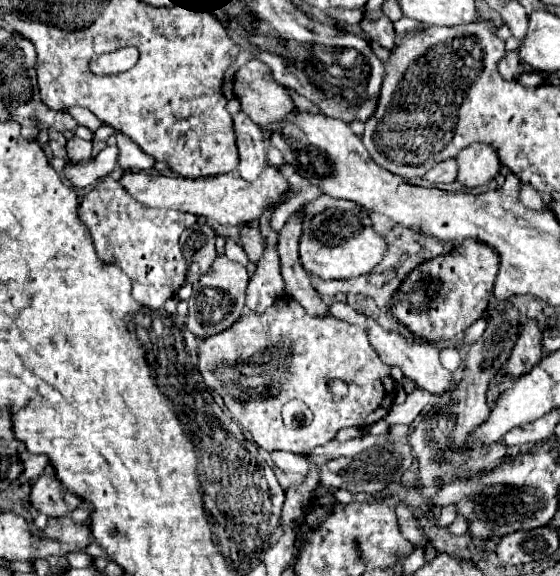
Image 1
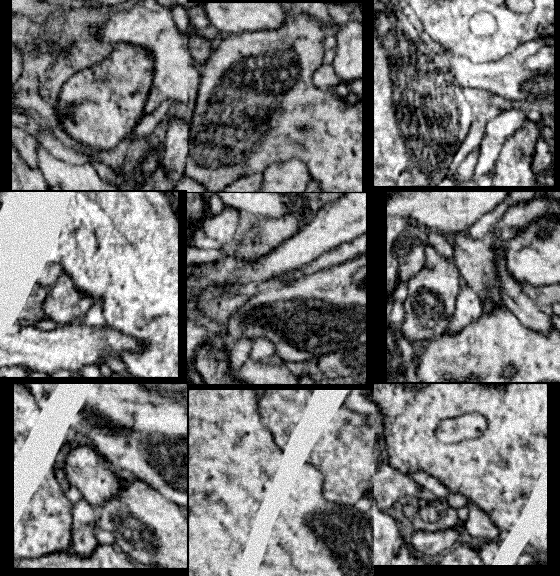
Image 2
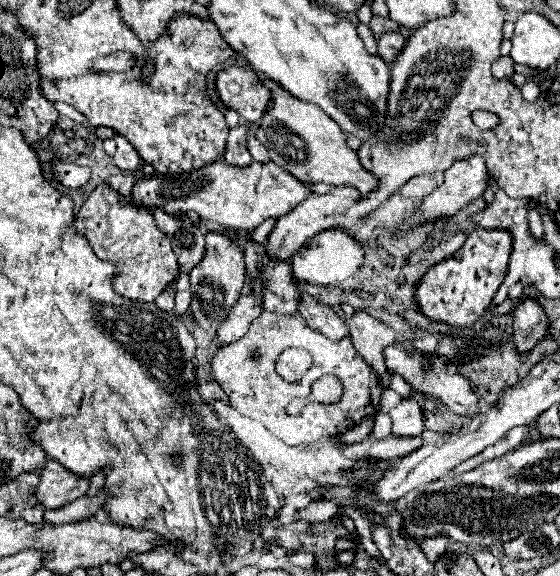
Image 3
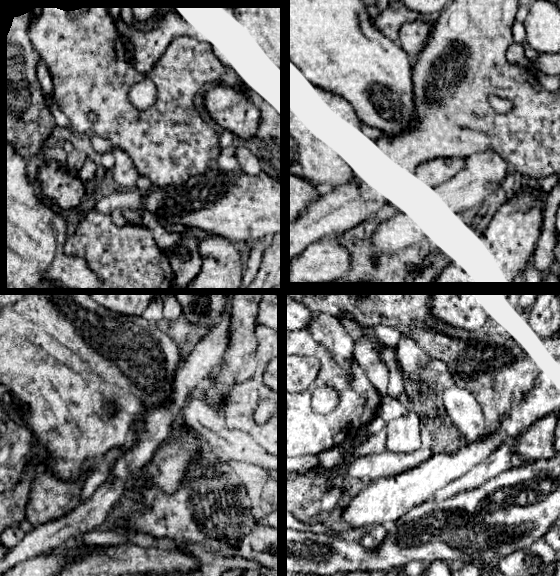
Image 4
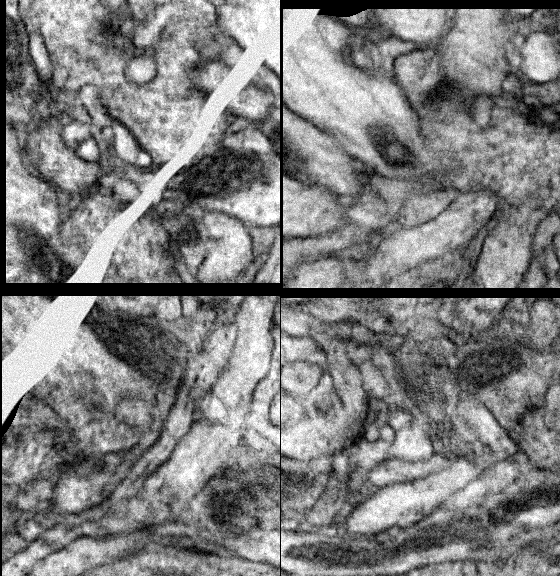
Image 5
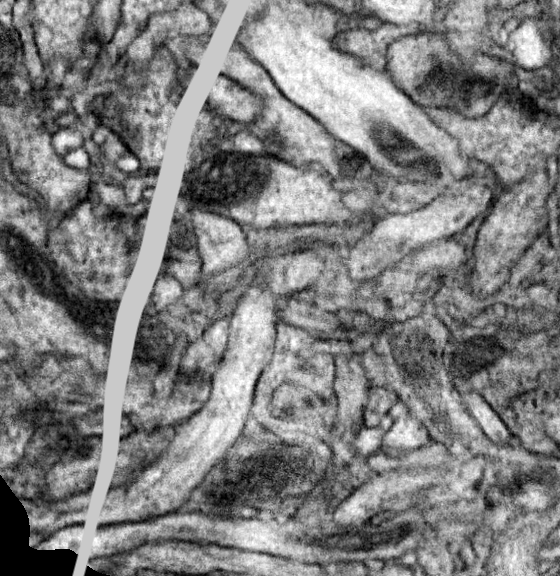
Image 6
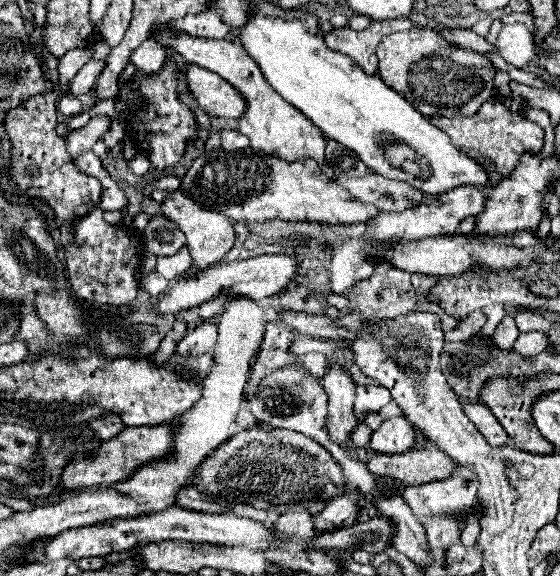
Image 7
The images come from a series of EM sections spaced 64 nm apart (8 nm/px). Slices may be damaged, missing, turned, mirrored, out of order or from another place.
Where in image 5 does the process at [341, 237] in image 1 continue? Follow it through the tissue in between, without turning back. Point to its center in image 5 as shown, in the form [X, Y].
[318, 276]

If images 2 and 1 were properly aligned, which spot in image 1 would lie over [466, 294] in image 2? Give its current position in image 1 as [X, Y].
[253, 290]

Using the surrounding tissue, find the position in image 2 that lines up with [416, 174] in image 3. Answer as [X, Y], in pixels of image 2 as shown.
[228, 181]

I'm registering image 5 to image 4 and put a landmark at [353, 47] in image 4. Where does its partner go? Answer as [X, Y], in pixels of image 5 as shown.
[346, 78]

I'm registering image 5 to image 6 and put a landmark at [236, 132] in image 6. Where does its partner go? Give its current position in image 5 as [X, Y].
[240, 128]

